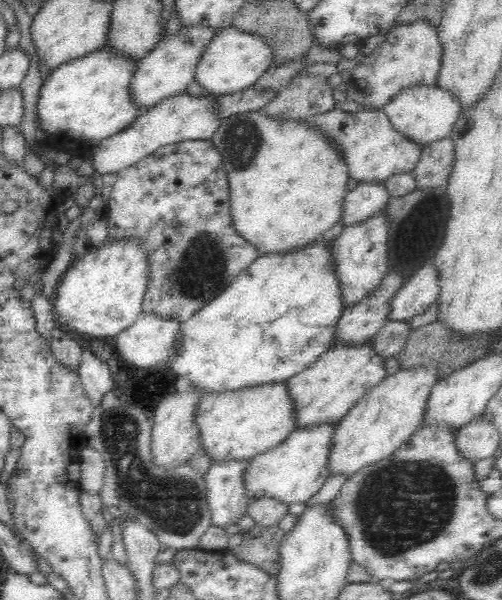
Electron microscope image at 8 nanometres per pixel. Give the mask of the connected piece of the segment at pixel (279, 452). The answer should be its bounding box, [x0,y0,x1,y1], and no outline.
[246,421,341,504]

